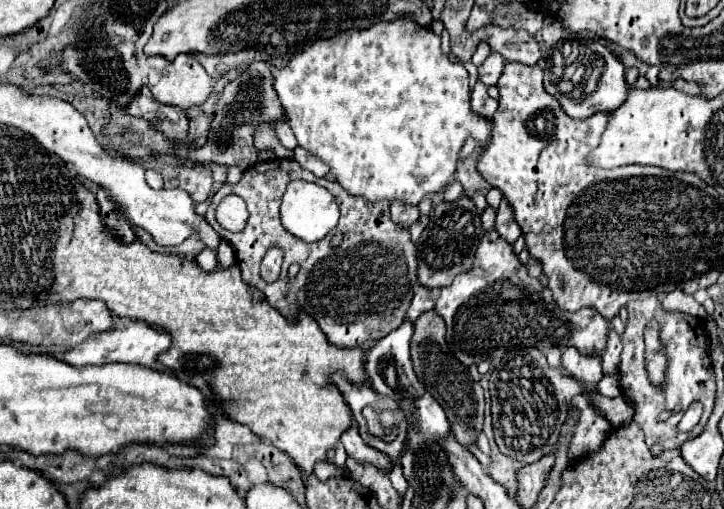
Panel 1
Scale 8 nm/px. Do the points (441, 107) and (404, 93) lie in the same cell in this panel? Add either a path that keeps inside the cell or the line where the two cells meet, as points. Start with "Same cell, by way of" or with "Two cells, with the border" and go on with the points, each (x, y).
Same cell, by way of (443, 104)

